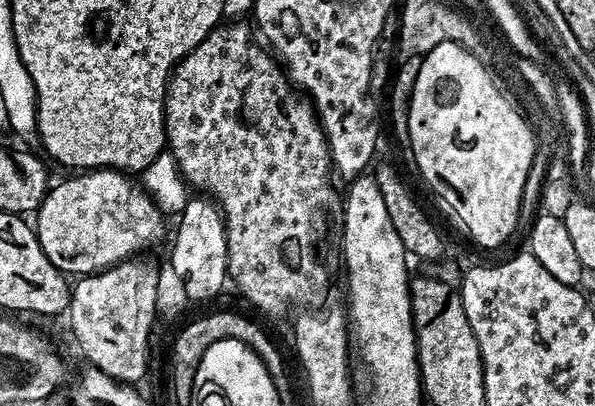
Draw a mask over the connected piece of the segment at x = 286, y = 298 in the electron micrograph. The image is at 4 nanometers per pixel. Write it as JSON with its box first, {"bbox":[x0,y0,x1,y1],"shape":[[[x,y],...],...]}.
{"bbox":[164,22,342,312],"shape":[[[244,22],[221,23],[205,40],[198,42],[198,46],[190,50],[190,54],[183,56],[179,64],[172,69],[172,75],[168,77],[168,92],[164,96],[166,148],[176,159],[184,183],[195,191],[197,188],[200,191],[197,193],[207,194],[218,205],[224,218],[228,243],[228,274],[231,283],[234,282],[240,287],[241,294],[254,307],[261,308],[264,312],[280,312],[287,304],[320,306],[325,303],[324,295],[328,292],[328,264],[320,260],[320,251],[324,248],[323,240],[328,232],[328,219],[335,212],[337,215],[342,208],[341,197],[339,195],[336,197],[335,190],[328,185],[328,179],[334,175],[332,156],[328,152],[328,140],[324,137],[315,108],[299,91],[294,90],[277,57],[267,47],[264,49],[252,44],[253,29],[251,27],[248,29],[246,25],[240,23]]]}

